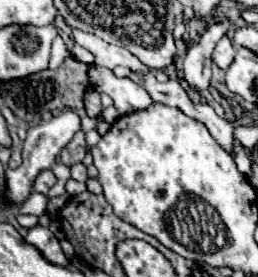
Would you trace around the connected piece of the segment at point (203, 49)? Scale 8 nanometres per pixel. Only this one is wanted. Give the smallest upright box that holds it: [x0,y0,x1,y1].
[183,19,229,91]

